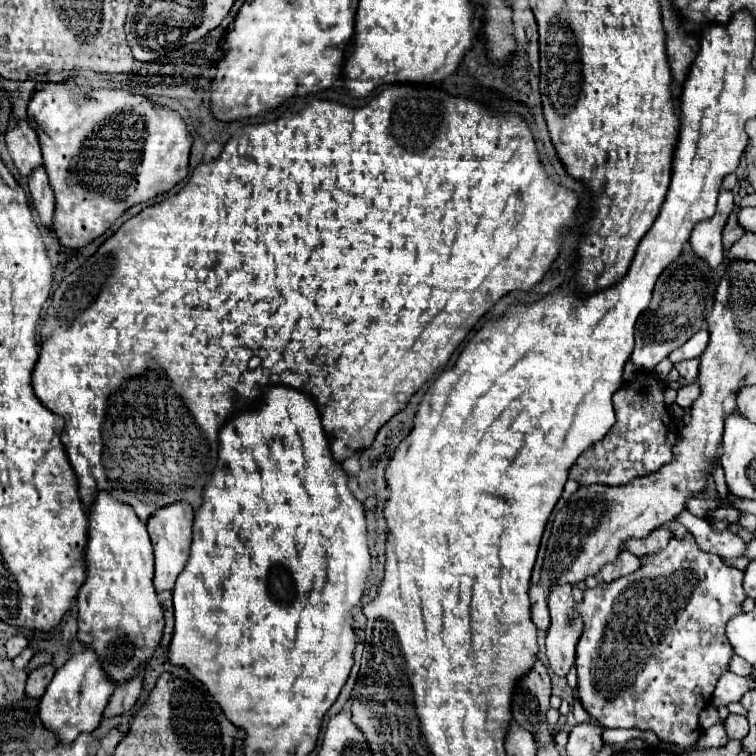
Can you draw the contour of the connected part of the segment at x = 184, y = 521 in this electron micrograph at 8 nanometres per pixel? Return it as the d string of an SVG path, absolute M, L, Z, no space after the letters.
M178 502L174 506L166 506L154 514L148 522L148 534L154 546L156 556L156 574L154 574L154 588L156 592L166 592L174 588L174 582L178 574L184 570L186 560L190 556L190 544L192 544L192 522L194 522L194 510L186 502Z

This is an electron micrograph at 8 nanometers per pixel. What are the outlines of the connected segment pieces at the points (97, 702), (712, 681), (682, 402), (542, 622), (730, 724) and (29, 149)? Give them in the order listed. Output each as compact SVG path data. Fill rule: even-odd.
M86 648L82 654L74 654L62 668L56 670L44 696L40 698L40 720L56 734L60 744L72 744L78 734L94 732L102 720L102 712L114 692L114 682L106 678L96 654Z
M686 534L682 540L672 538L668 548L664 548L662 552L654 554L654 556L644 556L640 558L642 566L624 578L618 578L610 584L600 584L596 588L588 588L584 592L584 600L578 606L578 612L582 614L584 620L584 634L578 642L576 648L576 670L578 670L578 698L580 704L584 706L584 710L590 714L590 718L594 718L596 722L600 722L604 728L640 728L640 730L652 730L662 742L666 744L676 744L682 750L694 750L698 738L700 738L700 724L698 724L698 714L702 708L706 708L710 704L712 692L716 688L718 678L728 670L728 662L732 658L732 646L724 634L726 622L738 614L742 614L742 602L746 600L746 592L742 588L742 578L744 572L736 570L734 566L728 566L722 558L714 556L714 554L706 554L702 550L698 550L698 544L690 538L690 534Z
M696 382L692 384L686 384L678 390L678 398L676 398L676 404L682 408L690 408L692 402L700 396L700 386Z
M540 584L530 586L530 612L532 612L532 622L536 624L538 630L546 630L550 626L546 592Z
M730 714L724 722L726 734L730 740L742 740L748 734L748 720L746 716L738 716L738 714Z
M28 120L16 122L16 126L6 132L6 144L8 144L8 152L12 156L14 166L18 168L20 176L28 178L32 174L32 170L42 166L38 138Z

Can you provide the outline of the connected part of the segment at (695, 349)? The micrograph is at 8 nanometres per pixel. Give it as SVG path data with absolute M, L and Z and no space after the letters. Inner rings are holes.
M700 330L696 332L684 346L680 346L678 350L674 350L674 354L670 354L668 358L676 364L676 362L682 362L682 360L688 360L688 358L698 358L708 346L708 330Z

